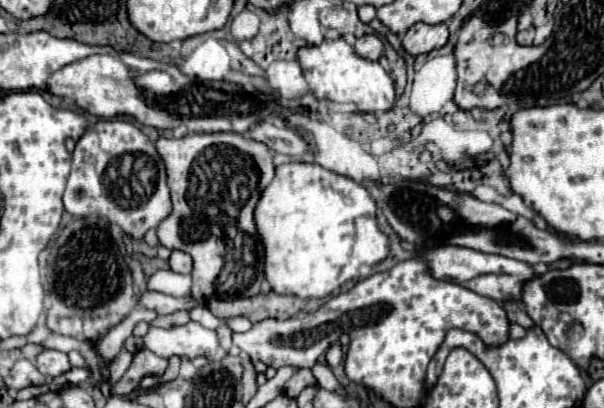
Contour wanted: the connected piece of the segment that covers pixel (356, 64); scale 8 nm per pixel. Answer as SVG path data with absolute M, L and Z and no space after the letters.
M342 37L336 41L324 39L318 47L304 47L298 51L298 61L308 81L310 91L318 99L328 99L332 103L354 103L360 113L378 113L390 111L394 107L394 81L382 69L378 61L362 59L354 53Z

